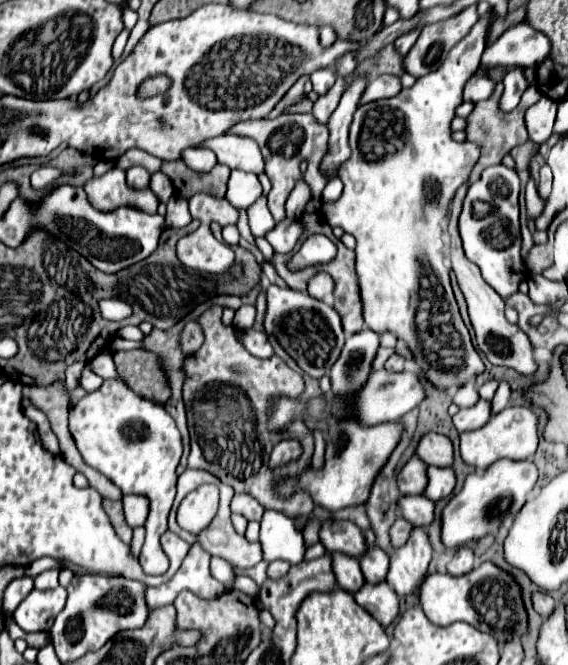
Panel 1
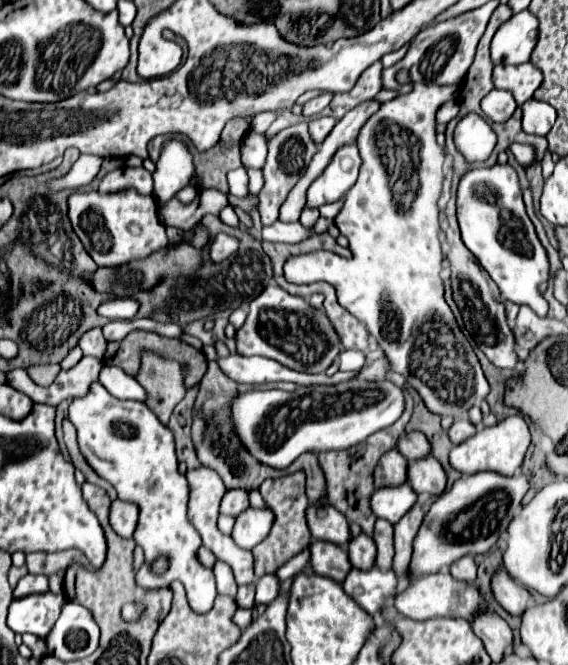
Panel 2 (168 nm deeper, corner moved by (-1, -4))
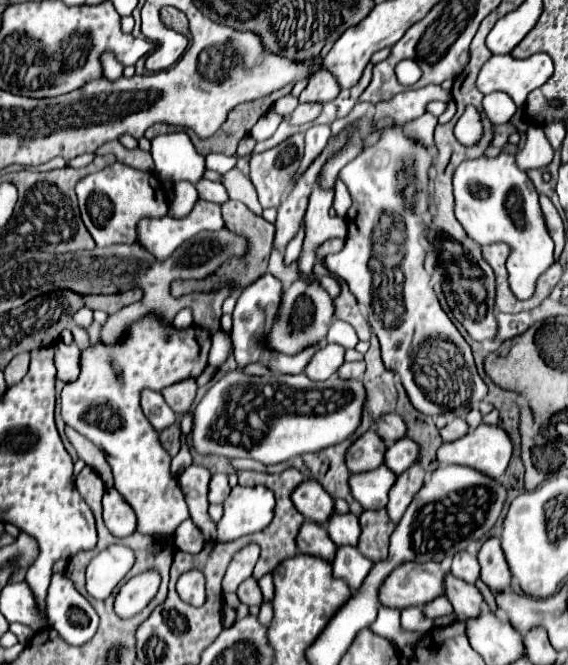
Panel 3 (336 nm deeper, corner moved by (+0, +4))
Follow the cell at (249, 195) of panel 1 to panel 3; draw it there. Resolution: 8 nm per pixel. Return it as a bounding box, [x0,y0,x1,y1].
[205,154,237,174]

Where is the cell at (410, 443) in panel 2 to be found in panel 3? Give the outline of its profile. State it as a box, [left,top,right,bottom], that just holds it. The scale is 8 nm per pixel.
[375,414,405,444]

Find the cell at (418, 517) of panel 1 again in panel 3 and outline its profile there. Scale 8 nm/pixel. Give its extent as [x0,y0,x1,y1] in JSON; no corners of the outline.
[349,466,395,510]

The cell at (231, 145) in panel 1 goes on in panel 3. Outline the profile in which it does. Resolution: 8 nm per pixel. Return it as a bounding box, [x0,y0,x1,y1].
[251,112,283,142]

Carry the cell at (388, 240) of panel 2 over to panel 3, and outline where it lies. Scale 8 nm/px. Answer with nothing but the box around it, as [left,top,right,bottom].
[325,86,487,416]

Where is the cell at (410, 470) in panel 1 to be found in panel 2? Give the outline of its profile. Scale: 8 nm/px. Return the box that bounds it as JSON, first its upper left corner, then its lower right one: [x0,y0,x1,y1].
[374,450,406,488]

